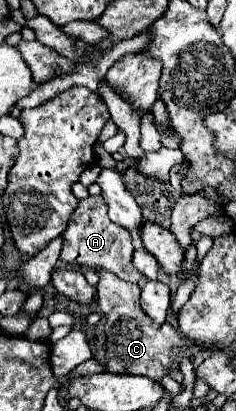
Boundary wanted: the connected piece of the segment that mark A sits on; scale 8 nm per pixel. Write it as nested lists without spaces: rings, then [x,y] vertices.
[[[98,195],[98,197],[82,199],[78,203],[76,211],[72,213],[70,223],[64,231],[64,247],[60,253],[60,261],[88,265],[94,269],[104,267],[128,283],[140,283],[140,281],[144,281],[144,275],[134,267],[132,253],[134,253],[134,245],[132,245],[130,233],[126,233],[126,229],[122,229],[120,225],[116,225],[108,219],[102,197]]]

